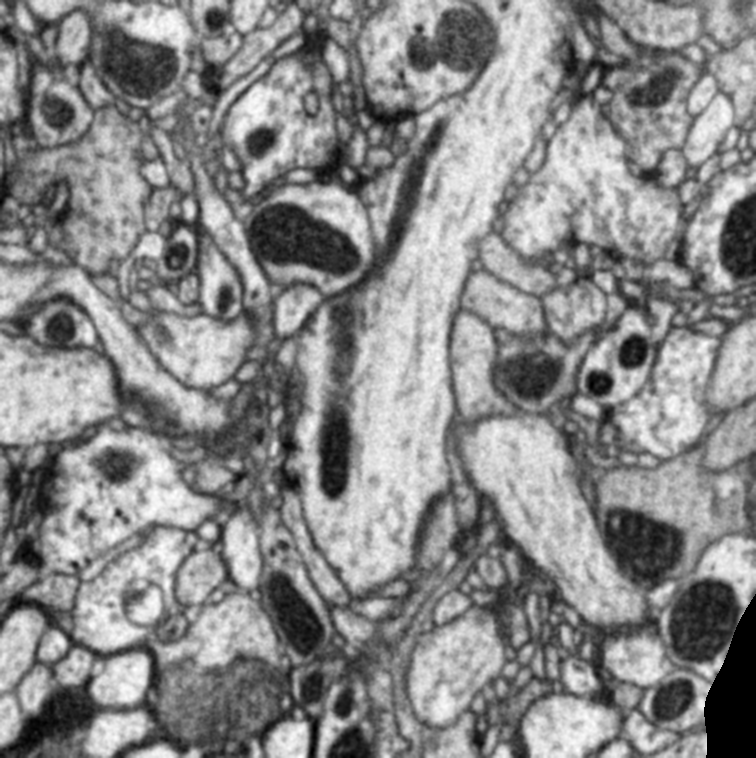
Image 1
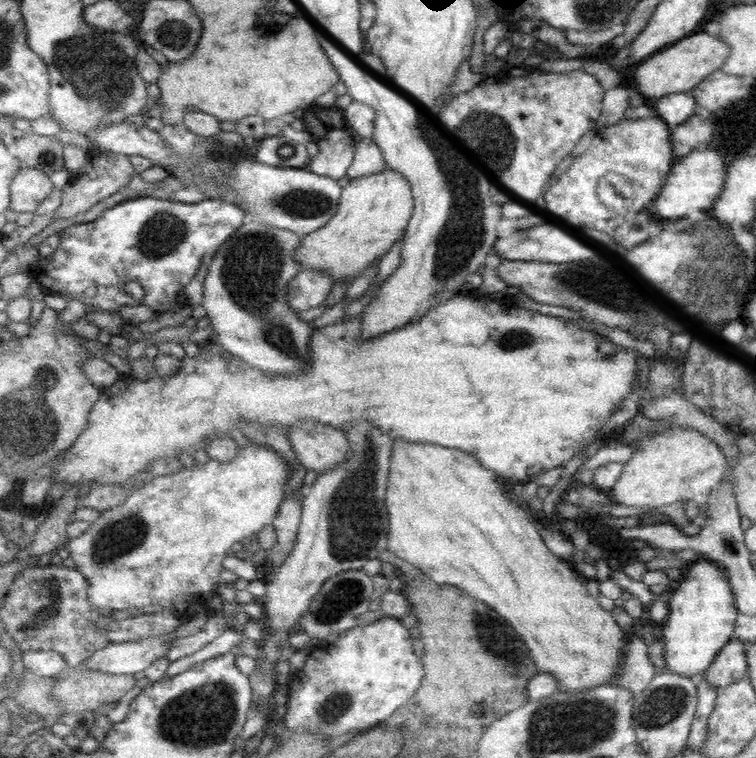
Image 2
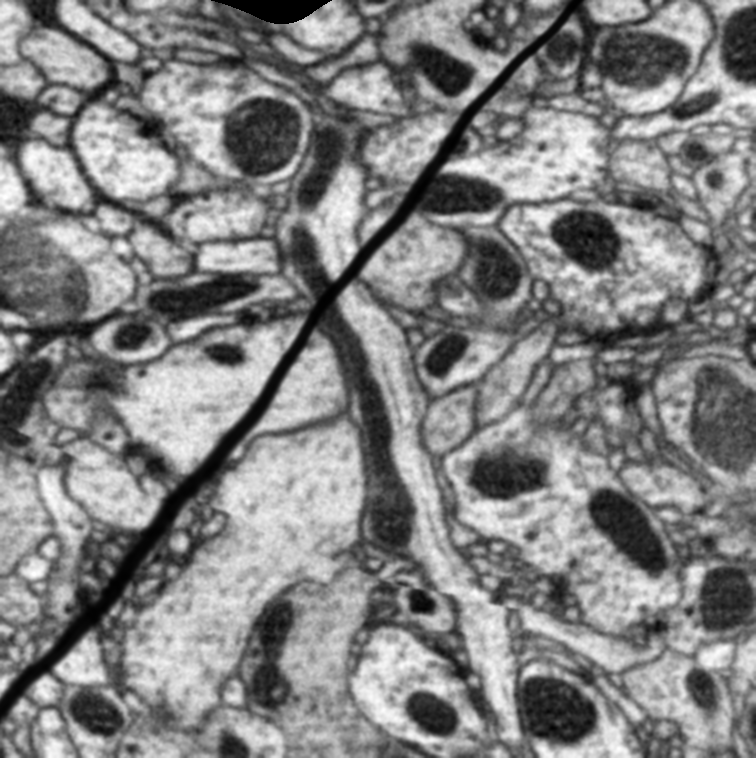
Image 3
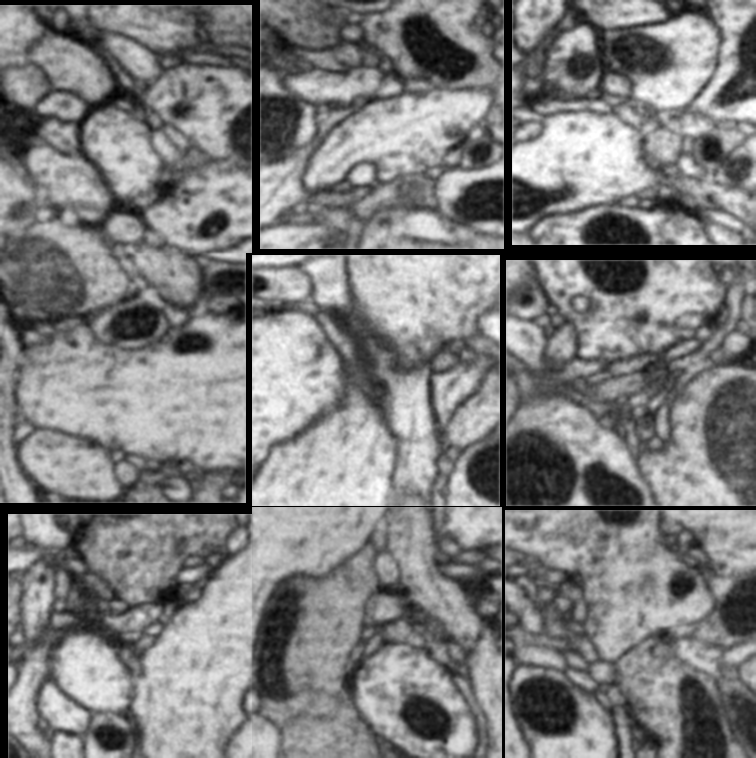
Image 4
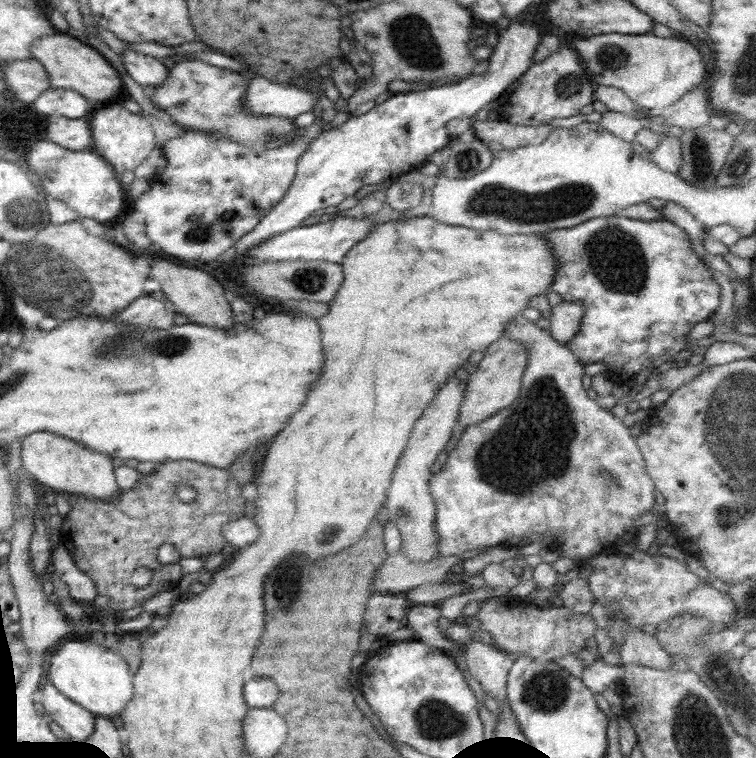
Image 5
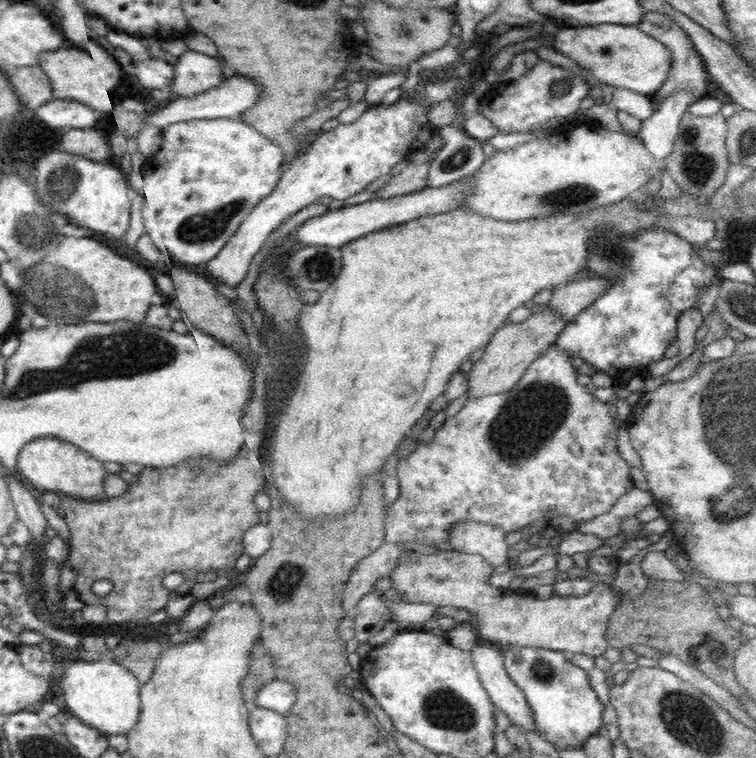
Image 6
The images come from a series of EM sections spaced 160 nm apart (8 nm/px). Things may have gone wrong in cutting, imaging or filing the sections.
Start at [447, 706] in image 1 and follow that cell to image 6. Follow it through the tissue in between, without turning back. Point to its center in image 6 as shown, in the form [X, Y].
[50, 466]

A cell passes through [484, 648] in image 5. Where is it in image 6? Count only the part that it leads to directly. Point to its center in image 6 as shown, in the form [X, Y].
[486, 660]

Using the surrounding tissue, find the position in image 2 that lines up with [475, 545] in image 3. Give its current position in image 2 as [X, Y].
[273, 545]

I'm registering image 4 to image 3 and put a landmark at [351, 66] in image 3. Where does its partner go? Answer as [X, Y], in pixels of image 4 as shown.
[357, 57]

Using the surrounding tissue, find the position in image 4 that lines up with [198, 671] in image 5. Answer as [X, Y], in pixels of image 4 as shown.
[206, 679]

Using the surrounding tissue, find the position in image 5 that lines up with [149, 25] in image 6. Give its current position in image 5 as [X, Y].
[153, 35]

